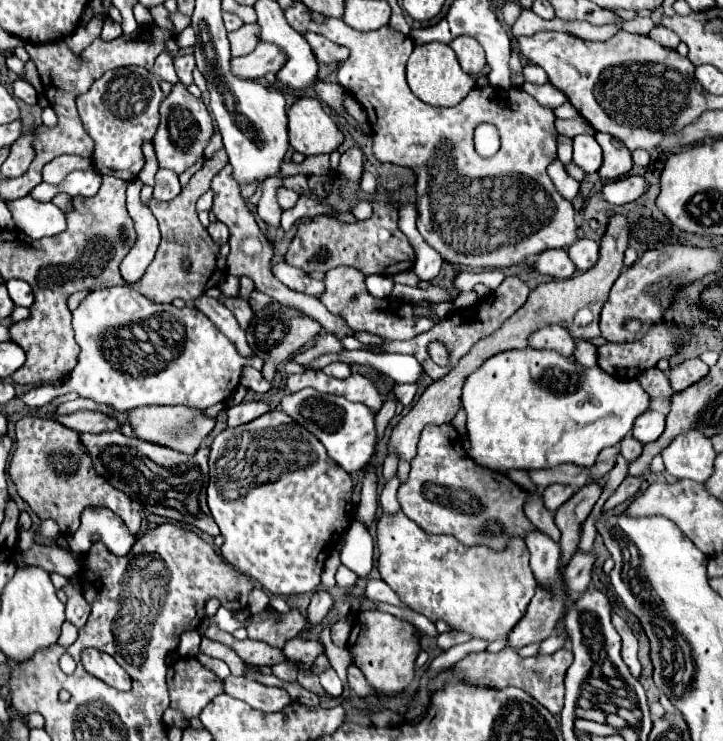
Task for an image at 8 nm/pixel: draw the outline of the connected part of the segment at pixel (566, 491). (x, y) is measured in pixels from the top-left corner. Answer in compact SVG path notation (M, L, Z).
M550 485L544 489L542 497L544 497L544 503L550 511L556 511L560 505L564 505L572 495L576 493L574 487L570 485Z

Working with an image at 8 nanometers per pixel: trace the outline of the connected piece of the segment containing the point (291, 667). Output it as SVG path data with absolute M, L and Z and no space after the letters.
M282 661L280 665L274 665L272 671L274 671L274 675L276 675L278 679L284 679L284 681L296 681L298 665L294 665L292 661Z

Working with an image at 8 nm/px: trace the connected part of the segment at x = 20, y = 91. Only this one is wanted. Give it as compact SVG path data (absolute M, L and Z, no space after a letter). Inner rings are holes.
M16 79L16 81L14 81L14 95L16 95L18 99L22 99L24 103L28 103L28 105L36 105L36 91L34 91L34 87L32 87L28 81L24 81L24 79Z

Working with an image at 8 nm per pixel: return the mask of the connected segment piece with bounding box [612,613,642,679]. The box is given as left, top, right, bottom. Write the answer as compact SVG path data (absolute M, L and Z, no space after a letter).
M616 613L612 615L612 623L614 623L616 631L622 637L622 657L624 657L624 663L628 665L630 673L638 679L640 673L642 673L642 665L638 661L638 639L634 637L632 629L628 627L628 623L622 617L618 617Z

